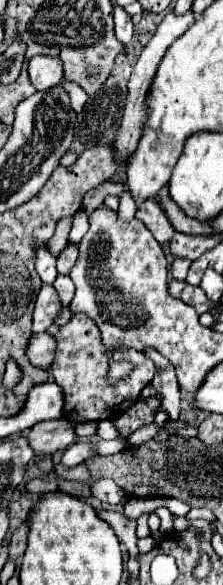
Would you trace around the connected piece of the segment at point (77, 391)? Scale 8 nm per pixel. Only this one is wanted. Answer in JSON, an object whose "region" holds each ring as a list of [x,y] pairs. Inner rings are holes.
{"region":[[[75,314],[65,326],[61,326],[61,330],[53,338],[57,340],[57,350],[55,360],[51,364],[51,374],[65,396],[63,418],[75,424],[91,420],[113,420],[121,416],[121,412],[125,412],[129,406],[137,402],[141,390],[155,376],[155,364],[143,352],[135,352],[135,348],[111,348],[111,356],[115,360],[131,360],[135,368],[129,378],[109,386],[105,380],[109,370],[107,348],[103,348],[97,324],[87,314]]]}

